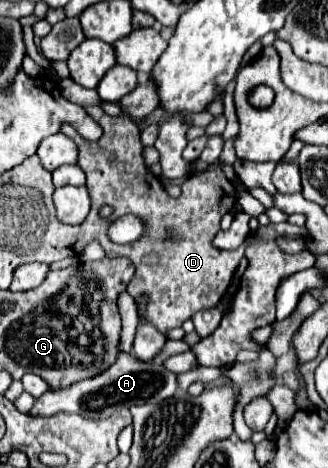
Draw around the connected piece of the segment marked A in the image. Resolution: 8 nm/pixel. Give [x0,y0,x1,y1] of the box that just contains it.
[29,354,177,418]

